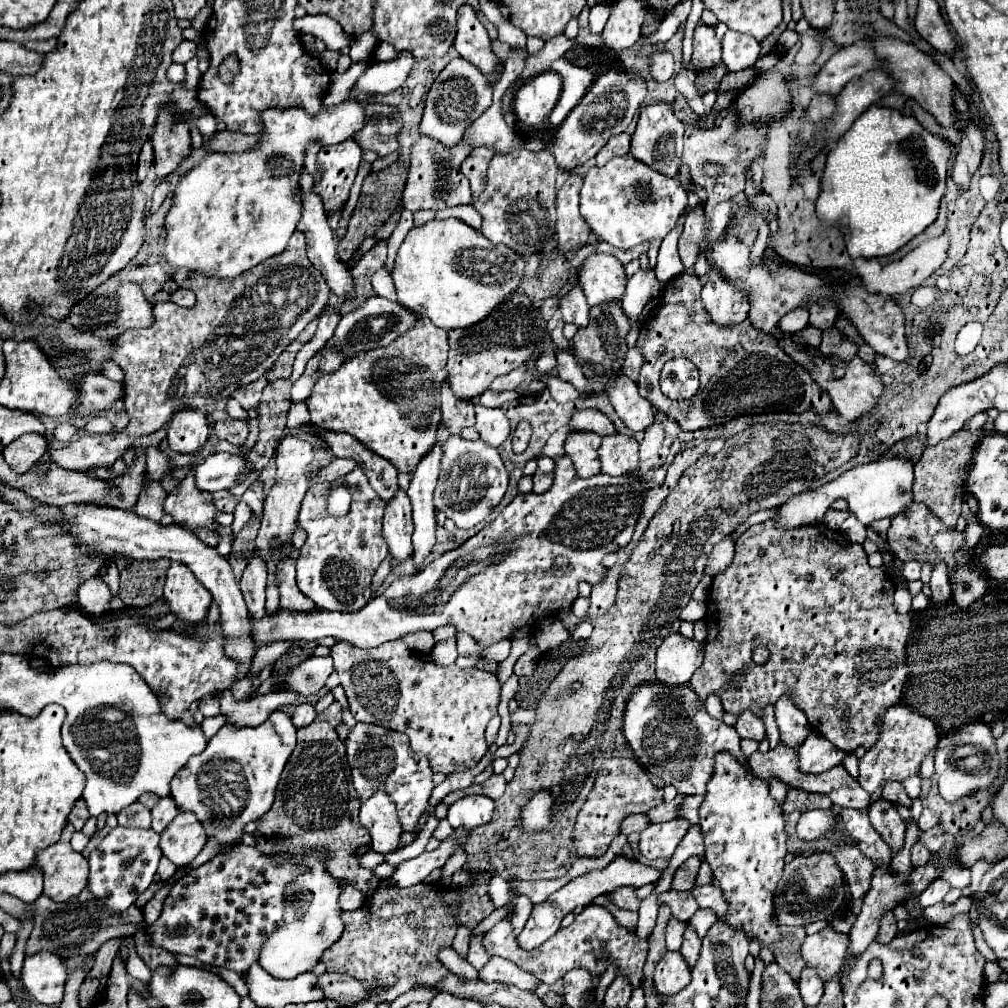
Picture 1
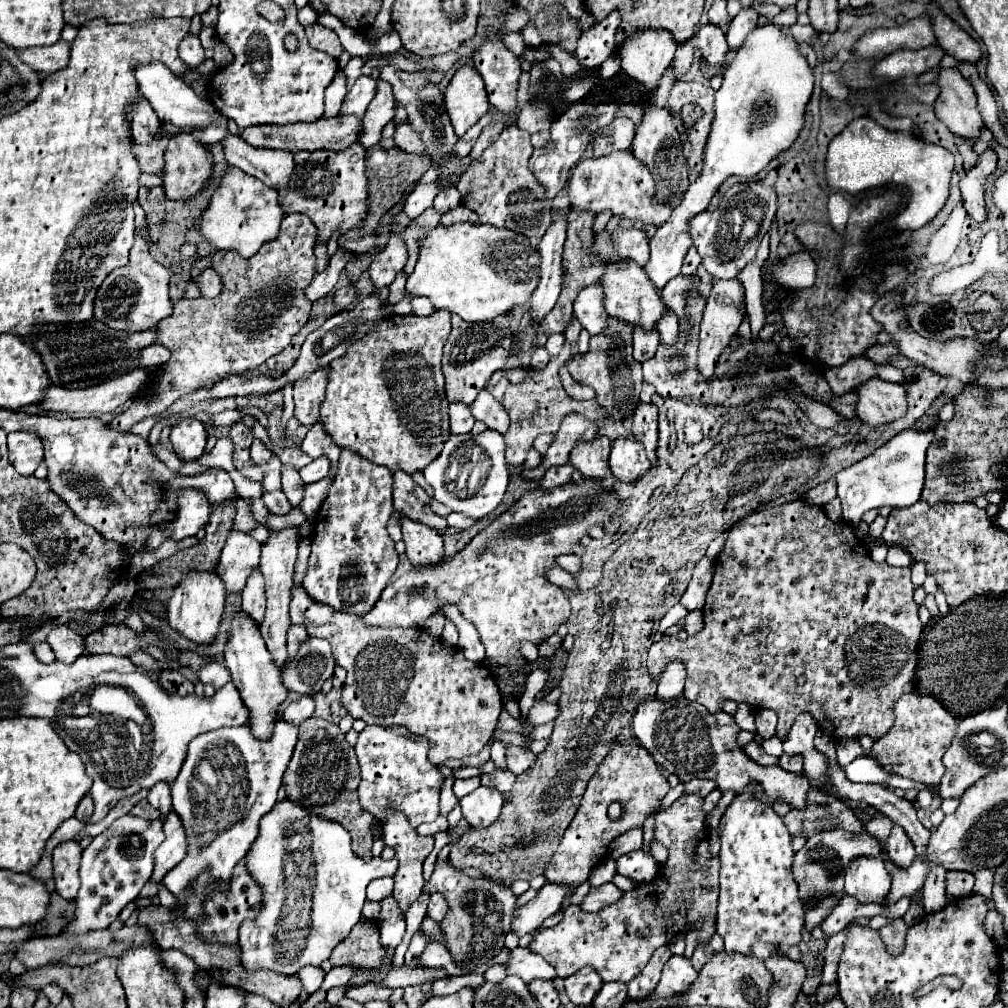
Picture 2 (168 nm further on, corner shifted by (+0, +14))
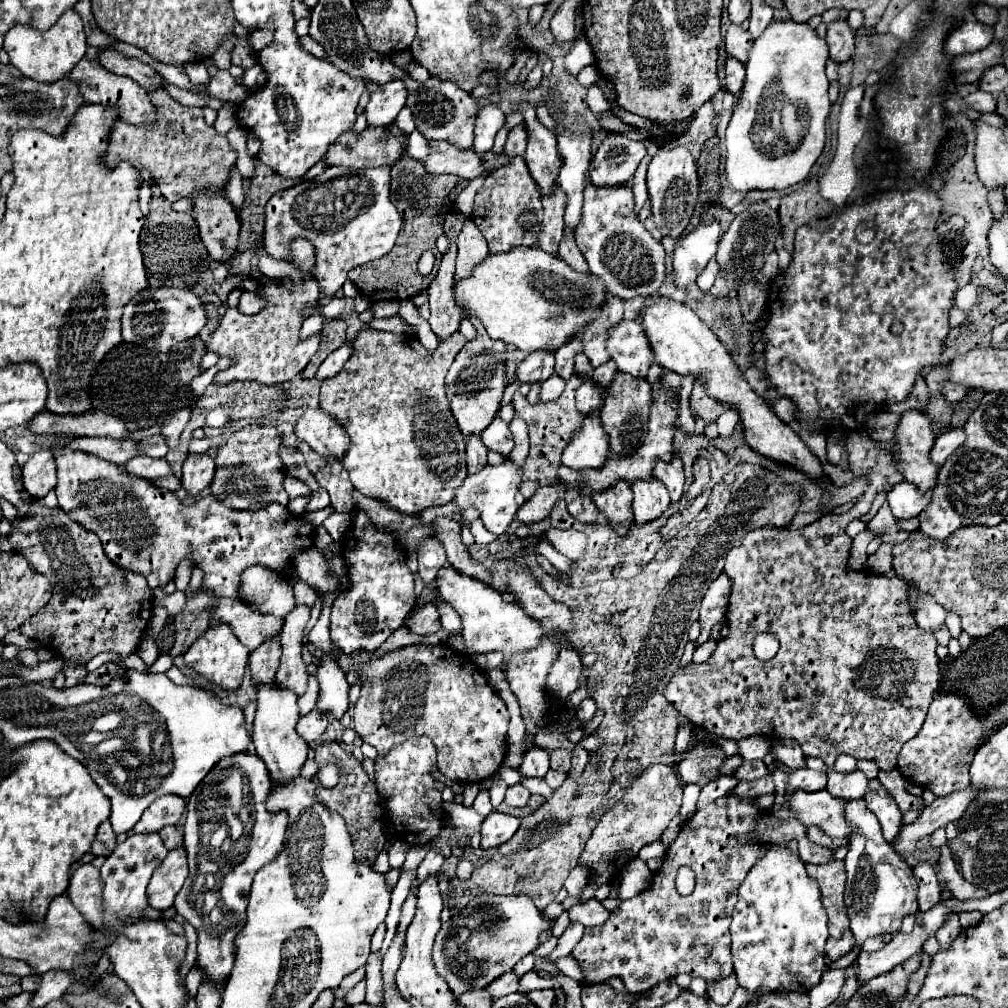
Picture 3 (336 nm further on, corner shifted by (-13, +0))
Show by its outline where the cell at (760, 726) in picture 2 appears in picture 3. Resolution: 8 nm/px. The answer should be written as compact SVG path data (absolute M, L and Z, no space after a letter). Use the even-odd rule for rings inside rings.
M791 739L773 741L773 751L775 751L777 759L781 763L785 763L789 769L803 769L805 767L805 755L795 741L791 741Z

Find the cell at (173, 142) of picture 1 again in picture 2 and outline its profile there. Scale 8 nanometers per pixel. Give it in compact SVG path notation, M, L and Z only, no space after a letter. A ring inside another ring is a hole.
M176 133L164 151L164 191L172 199L188 199L198 193L210 173L212 155L192 133Z

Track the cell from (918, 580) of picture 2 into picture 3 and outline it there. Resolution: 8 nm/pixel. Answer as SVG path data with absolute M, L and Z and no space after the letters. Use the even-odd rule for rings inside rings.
M923 599L923 603L917 603L915 621L925 631L937 631L937 629L945 627L945 609L939 607L937 603Z

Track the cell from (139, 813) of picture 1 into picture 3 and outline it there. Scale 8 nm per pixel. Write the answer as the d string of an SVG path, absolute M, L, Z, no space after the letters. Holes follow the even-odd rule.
M171 825L171 827L165 827L159 835L161 835L161 839L163 839L163 843L165 843L165 847L167 847L169 851L183 845L183 835L181 835L179 829L173 827L173 825Z

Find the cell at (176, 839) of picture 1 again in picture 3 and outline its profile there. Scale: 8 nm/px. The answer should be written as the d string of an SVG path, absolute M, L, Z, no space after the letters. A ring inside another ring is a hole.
M183 847L169 851L167 859L155 871L155 875L151 877L151 883L147 887L149 905L159 911L169 909L175 901L175 895L183 887L187 873L189 873L189 869L187 869L187 857L185 857Z

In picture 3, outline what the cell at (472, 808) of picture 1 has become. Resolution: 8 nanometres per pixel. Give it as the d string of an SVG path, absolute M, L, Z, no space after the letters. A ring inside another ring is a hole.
M495 811L489 813L485 817L485 823L481 825L481 847L491 849L491 847L503 845L505 841L509 841L515 835L519 825L521 825L519 817L495 813Z

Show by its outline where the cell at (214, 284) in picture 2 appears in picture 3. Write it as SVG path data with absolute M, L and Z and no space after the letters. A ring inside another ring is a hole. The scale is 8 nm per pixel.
M243 291L241 301L239 301L239 311L245 315L257 315L261 309L267 307L267 301L263 301L259 295Z

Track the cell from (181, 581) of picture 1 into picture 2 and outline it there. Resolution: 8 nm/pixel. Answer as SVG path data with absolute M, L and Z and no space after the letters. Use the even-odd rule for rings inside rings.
M190 571L174 587L174 593L168 603L168 621L186 639L192 639L196 643L210 643L218 635L218 623L224 611L224 603L226 603L226 589L216 573Z

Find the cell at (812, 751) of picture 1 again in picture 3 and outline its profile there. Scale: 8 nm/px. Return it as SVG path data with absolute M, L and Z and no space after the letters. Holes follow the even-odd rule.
M803 769L803 771L793 771L787 779L785 791L787 795L795 793L797 789L801 791L821 791L827 785L827 773L825 771L811 771L811 769Z

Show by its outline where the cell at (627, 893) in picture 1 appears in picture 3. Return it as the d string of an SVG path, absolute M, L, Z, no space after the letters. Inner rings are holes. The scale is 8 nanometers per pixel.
M587 899L585 903L577 903L569 909L569 919L573 923L581 923L585 927L595 927L595 925L603 925L609 917L609 911L595 899Z

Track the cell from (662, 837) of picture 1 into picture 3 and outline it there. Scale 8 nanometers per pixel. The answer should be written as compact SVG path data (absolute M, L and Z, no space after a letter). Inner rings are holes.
M725 795L715 803L699 809L689 821L685 821L679 837L675 843L665 851L663 865L651 877L651 883L645 891L637 897L621 901L609 915L607 923L601 927L585 929L583 939L573 949L573 957L581 965L581 973L585 979L595 979L603 983L611 977L619 977L625 989L631 995L643 995L651 991L661 981L673 979L679 973L687 973L691 977L701 977L707 983L721 981L733 973L731 961L731 935L729 935L729 921L733 907L737 903L737 889L743 883L747 871L755 865L759 857L765 853L765 845L751 839L751 833L757 831L755 819L765 817L769 811L757 805L757 799L741 799ZM679 867L691 867L695 871L695 891L687 897L679 895L675 889L675 875Z

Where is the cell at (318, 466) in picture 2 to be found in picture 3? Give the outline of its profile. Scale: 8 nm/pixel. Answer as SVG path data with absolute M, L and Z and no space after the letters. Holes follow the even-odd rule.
M317 489L315 493L311 493L311 499L309 499L307 507L305 507L305 513L325 509L327 505L329 505L329 493L325 489Z

